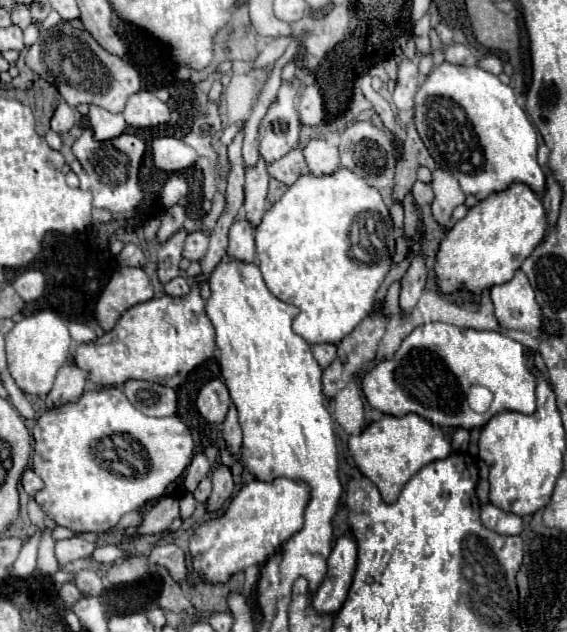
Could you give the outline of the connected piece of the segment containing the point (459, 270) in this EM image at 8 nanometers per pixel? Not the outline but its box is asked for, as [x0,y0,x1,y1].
[436,183,546,293]

